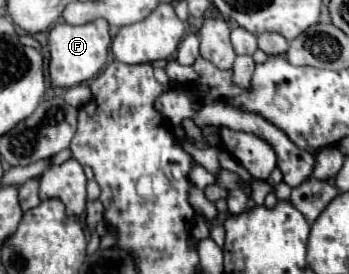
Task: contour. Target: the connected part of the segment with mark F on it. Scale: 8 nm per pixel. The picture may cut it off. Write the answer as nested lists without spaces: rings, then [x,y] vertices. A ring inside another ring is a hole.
[[[95,20],[83,26],[71,26],[59,22],[49,32],[49,78],[53,88],[71,88],[79,86],[85,80],[91,80],[103,70],[111,46],[109,24],[105,20]]]

